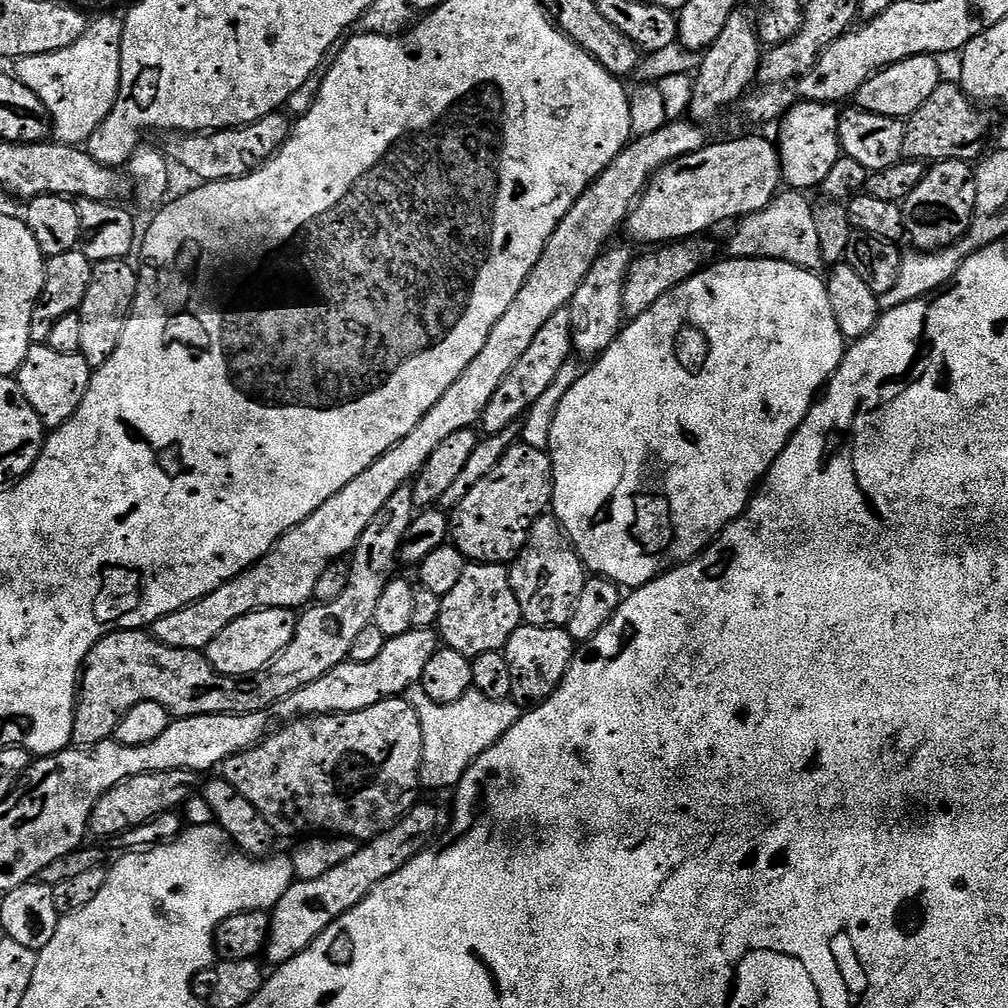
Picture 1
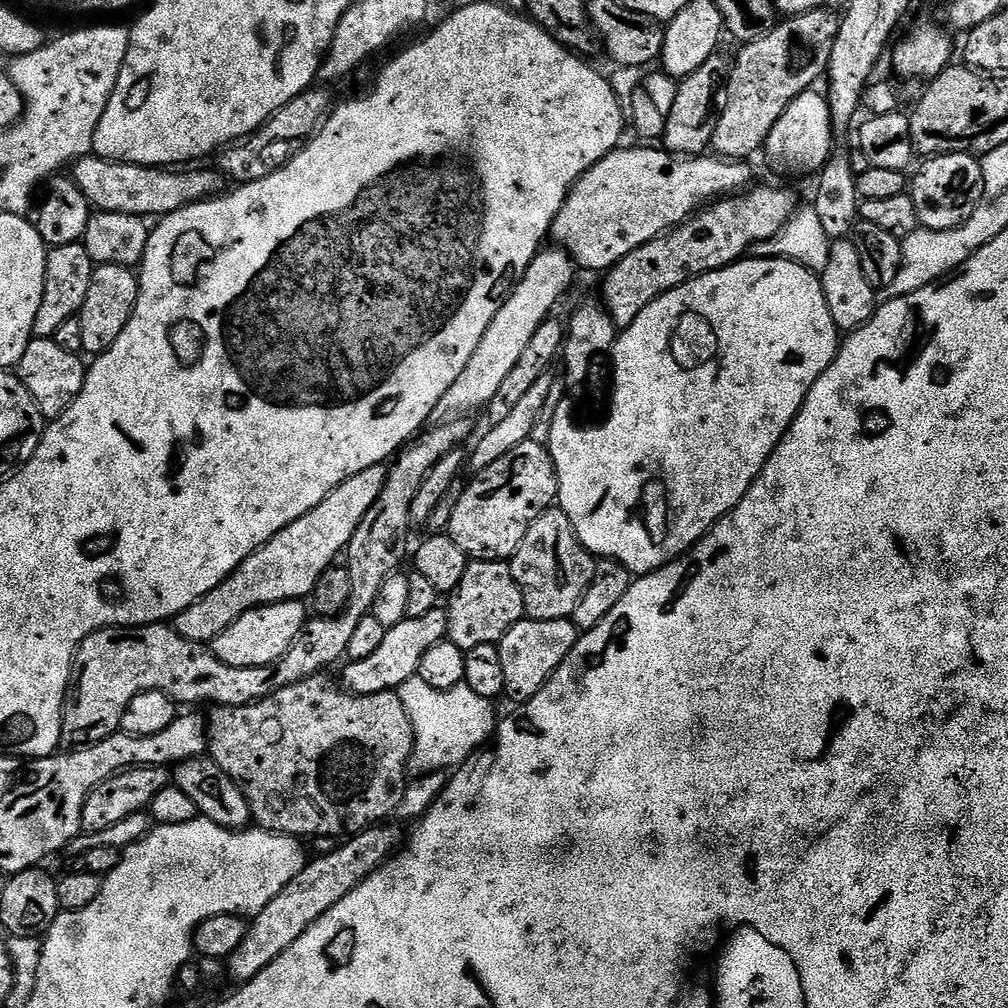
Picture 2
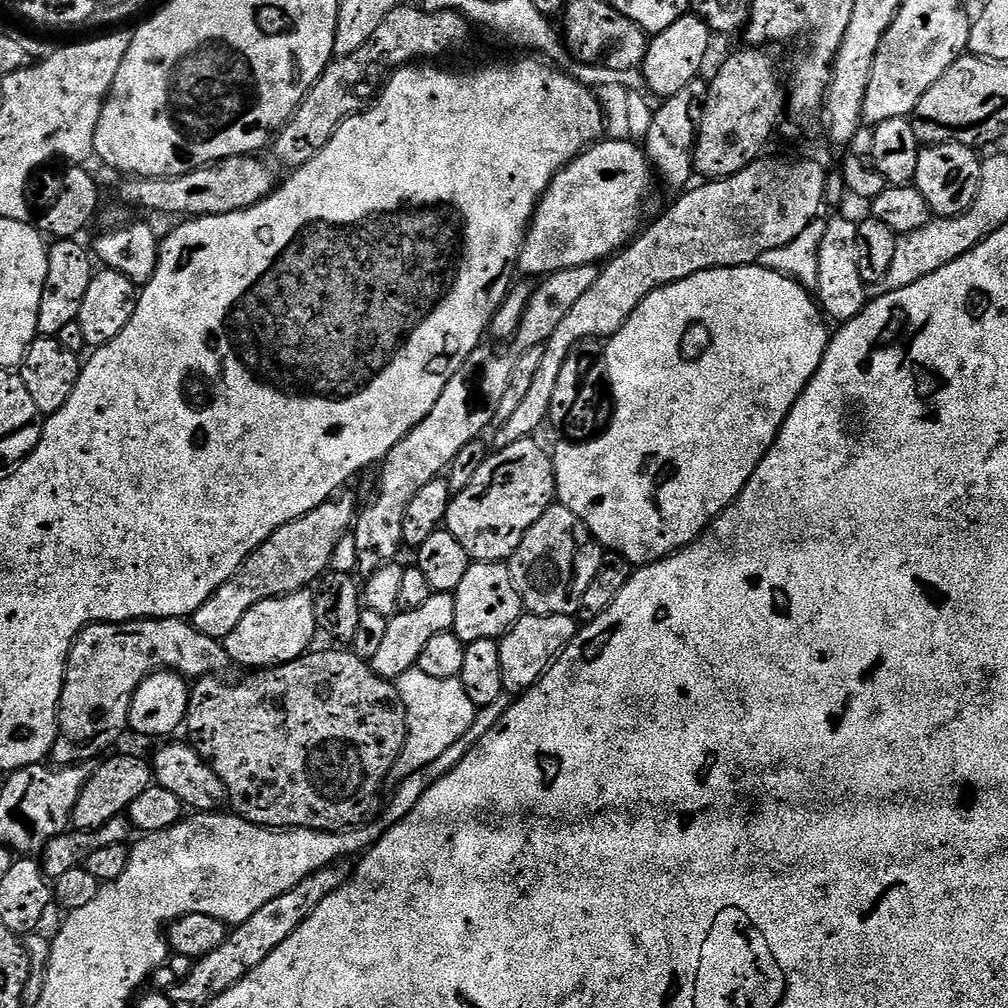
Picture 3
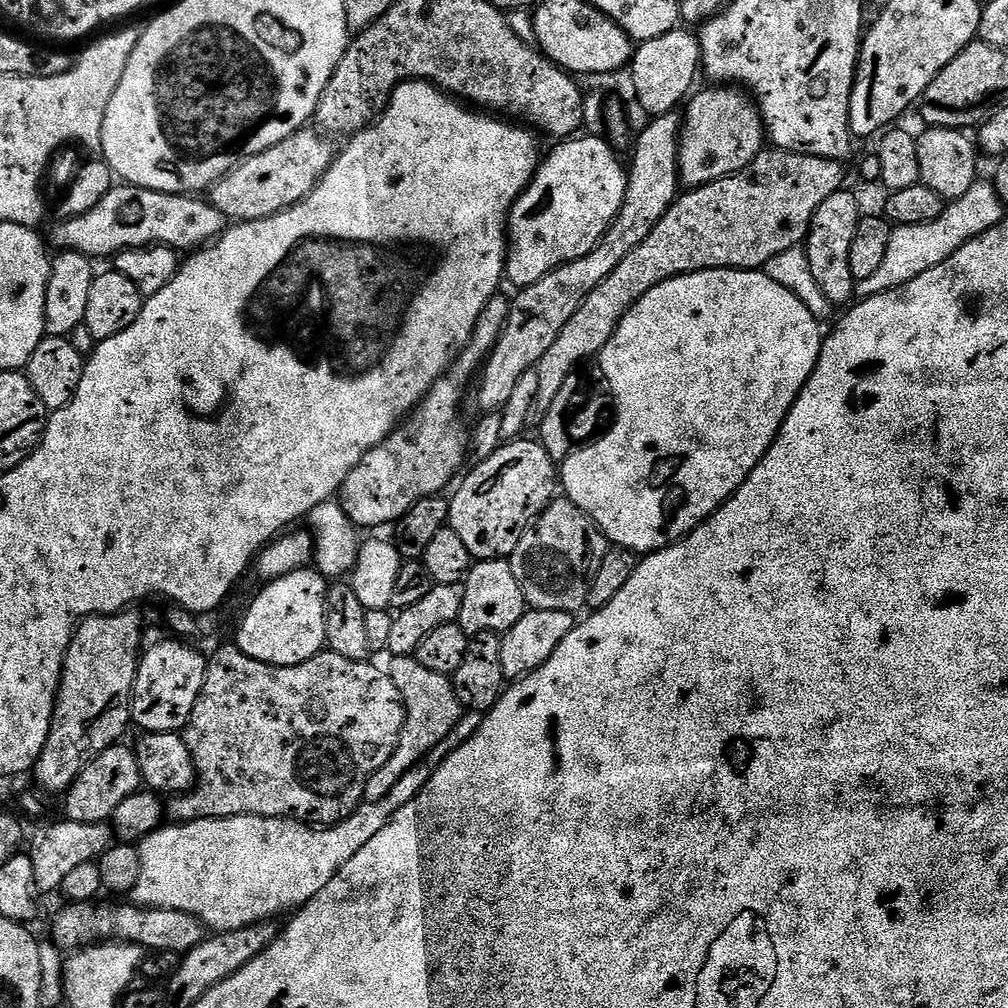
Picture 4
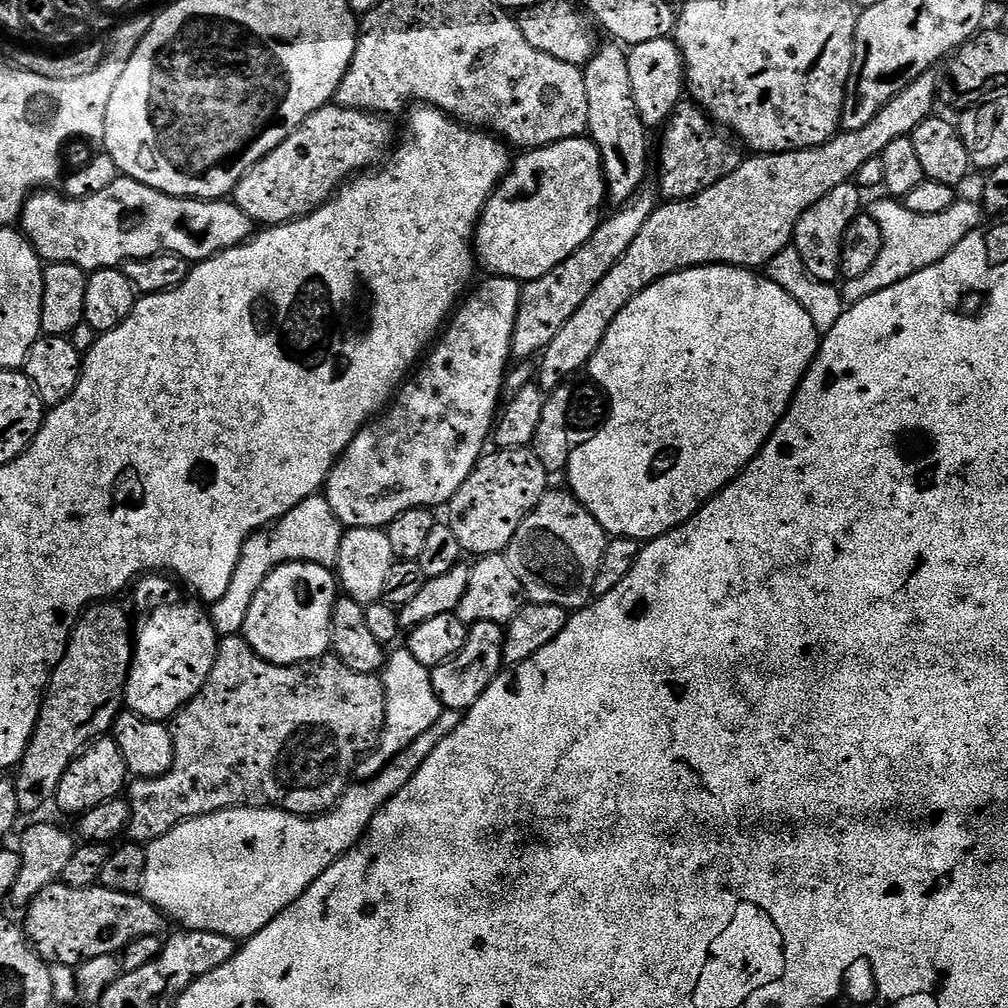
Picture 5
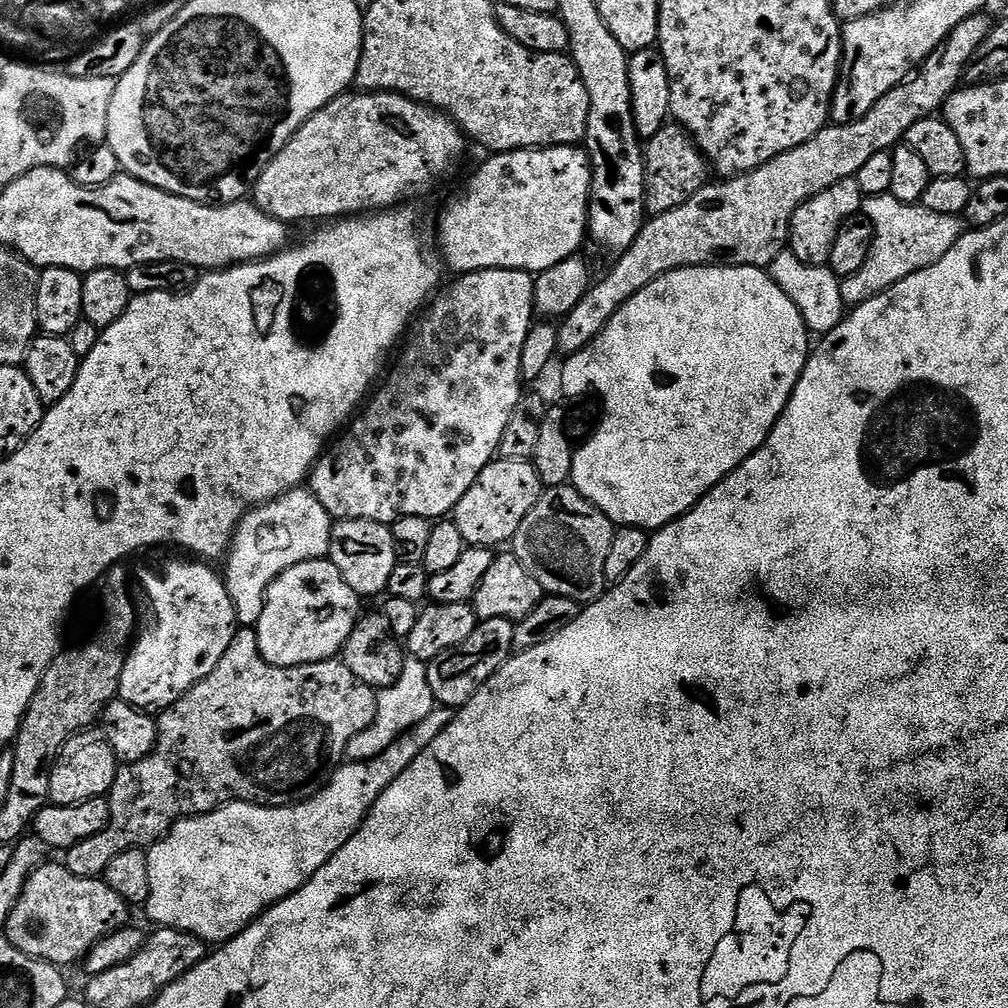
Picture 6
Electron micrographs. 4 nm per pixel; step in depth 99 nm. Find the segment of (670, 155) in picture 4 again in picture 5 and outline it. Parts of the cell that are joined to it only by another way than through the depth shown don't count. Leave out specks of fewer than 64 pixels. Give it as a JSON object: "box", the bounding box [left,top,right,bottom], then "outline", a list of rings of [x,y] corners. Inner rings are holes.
{"box":[512,186,657,361],"outline":[[[651,186],[641,188],[625,204],[619,205],[613,216],[605,215],[594,234],[590,234],[590,238],[586,238],[586,242],[578,246],[578,250],[570,254],[570,258],[566,258],[566,262],[558,262],[558,266],[554,266],[550,274],[542,274],[542,278],[534,278],[521,287],[512,335],[512,356],[517,361],[531,361],[539,357],[544,348],[554,342],[558,330],[562,330],[562,326],[566,326],[566,322],[574,318],[578,306],[582,306],[582,302],[590,298],[594,286],[598,286],[598,282],[602,282],[602,278],[606,278],[606,274],[614,270],[622,254],[630,250],[630,242],[638,238],[642,226],[646,226],[650,214],[654,214],[657,207],[657,189]]]}

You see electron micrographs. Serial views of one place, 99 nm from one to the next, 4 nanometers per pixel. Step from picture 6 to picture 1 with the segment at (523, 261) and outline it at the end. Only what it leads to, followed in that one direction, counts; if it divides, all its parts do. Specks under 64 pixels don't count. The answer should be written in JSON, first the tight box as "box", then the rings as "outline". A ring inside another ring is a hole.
{"box":[626,136,781,246],"outline":[[[748,136],[745,140],[711,144],[670,162],[648,181],[648,187],[626,221],[630,239],[648,244],[644,246],[667,246],[690,240],[723,220],[736,222],[761,212],[781,191],[780,158],[771,139]]]}

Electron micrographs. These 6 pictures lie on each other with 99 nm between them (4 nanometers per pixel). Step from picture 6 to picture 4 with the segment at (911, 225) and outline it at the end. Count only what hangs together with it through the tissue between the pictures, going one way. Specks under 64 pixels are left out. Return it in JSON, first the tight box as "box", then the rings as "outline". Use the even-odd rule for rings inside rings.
{"box":[855,179,1006,301],"outline":[[[977,179],[976,184],[970,186],[970,190],[966,190],[966,194],[962,194],[960,200],[951,201],[945,207],[944,212],[938,214],[938,218],[934,218],[934,222],[918,222],[918,226],[895,225],[890,234],[890,247],[886,249],[885,258],[878,265],[878,270],[874,270],[874,274],[870,278],[856,281],[855,299],[862,301],[882,294],[886,290],[894,290],[898,286],[906,286],[910,282],[914,282],[914,278],[918,278],[918,274],[926,274],[926,270],[934,270],[934,266],[942,266],[942,262],[946,262],[955,252],[962,250],[962,246],[966,246],[966,242],[986,234],[992,227],[1005,219],[1005,216],[1006,206],[998,198],[996,187],[987,179]]]}

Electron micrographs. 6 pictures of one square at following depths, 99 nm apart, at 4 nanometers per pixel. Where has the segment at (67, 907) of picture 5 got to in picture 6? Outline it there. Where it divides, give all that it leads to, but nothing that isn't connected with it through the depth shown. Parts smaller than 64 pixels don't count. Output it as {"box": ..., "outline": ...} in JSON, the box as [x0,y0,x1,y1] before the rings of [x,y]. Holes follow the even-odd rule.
{"box":[6,862,130,966],"outline":[[[45,862],[28,875],[6,925],[9,942],[22,954],[57,966],[72,966],[106,934],[129,927],[130,906],[103,879],[78,878],[63,863]]]}

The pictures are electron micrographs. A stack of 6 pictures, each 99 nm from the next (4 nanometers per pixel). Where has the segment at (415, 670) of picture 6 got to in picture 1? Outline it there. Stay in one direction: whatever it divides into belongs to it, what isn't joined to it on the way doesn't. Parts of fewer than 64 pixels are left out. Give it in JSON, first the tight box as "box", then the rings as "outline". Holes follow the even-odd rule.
{"box":[406,686,522,789],"outline":[[[419,686],[409,688],[406,698],[422,722],[422,762],[420,763],[420,783],[425,789],[448,788],[456,785],[466,774],[466,770],[494,742],[514,726],[522,715],[522,708],[517,701],[509,698],[495,700],[486,698],[486,694],[475,690],[467,692],[458,702],[439,704],[426,694]]]}

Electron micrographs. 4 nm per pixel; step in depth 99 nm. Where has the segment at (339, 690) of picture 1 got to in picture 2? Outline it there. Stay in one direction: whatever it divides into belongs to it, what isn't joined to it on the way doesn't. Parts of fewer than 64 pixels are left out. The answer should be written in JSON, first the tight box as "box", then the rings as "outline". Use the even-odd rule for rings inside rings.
{"box":[343,606,448,696],"outline":[[[440,606],[430,610],[430,614],[422,614],[422,618],[408,618],[398,622],[398,626],[388,629],[386,638],[382,638],[378,650],[374,650],[374,654],[370,654],[370,658],[354,660],[347,665],[349,668],[344,672],[343,687],[347,691],[356,693],[357,696],[399,690],[402,682],[406,682],[416,675],[426,650],[430,650],[430,646],[445,639],[447,634],[448,614]]]}

